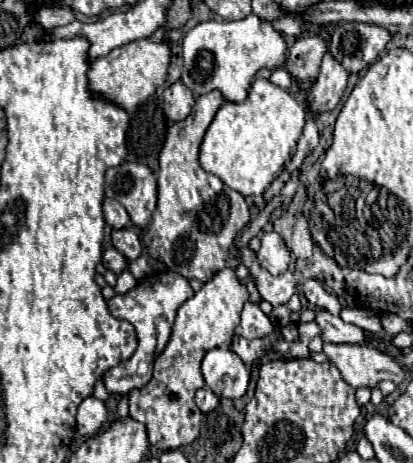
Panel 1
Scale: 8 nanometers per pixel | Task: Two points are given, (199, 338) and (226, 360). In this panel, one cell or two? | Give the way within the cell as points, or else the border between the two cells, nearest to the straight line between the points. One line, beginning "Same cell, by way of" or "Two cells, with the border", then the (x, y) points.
Two cells, with the border (205, 386), (205, 380), (203, 374), (201, 373), (201, 363), (203, 357), (211, 349), (216, 349), (218, 346), (231, 347)

